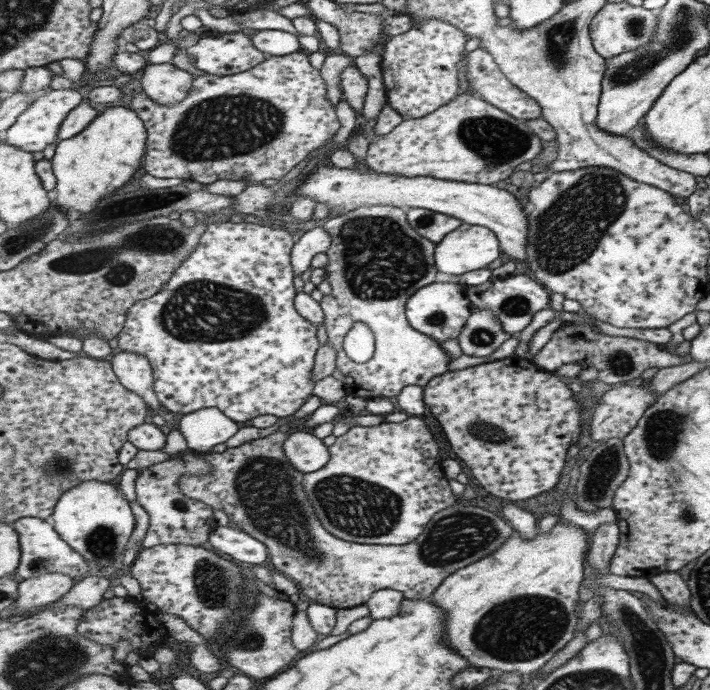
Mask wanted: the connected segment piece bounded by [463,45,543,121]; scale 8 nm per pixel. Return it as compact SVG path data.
M481 45L472 52L467 53L465 60L467 65L463 68L463 72L467 80L467 86L473 87L485 101L493 103L497 108L523 121L543 117L541 103L527 94L521 87L514 85L513 81L501 71L500 64L496 62L493 54L484 50Z

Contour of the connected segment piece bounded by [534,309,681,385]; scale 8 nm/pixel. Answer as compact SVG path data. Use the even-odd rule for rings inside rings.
M584 309L578 311L583 317L583 324L577 320L565 322L553 338L535 355L534 362L545 371L555 371L569 362L581 365L584 368L593 366L598 372L597 380L607 384L620 384L631 382L639 378L649 368L667 368L679 366L681 357L673 355L655 342L628 338L622 336L608 336L599 331L595 326L595 316L591 316Z

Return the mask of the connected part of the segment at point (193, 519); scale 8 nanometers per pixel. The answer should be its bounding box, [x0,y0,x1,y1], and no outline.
[135,451,216,548]

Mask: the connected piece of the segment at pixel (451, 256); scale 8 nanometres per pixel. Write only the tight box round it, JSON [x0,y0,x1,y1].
[436,223,501,276]

